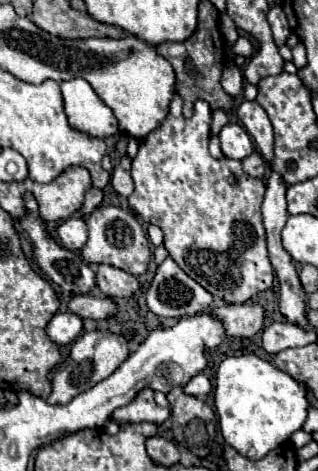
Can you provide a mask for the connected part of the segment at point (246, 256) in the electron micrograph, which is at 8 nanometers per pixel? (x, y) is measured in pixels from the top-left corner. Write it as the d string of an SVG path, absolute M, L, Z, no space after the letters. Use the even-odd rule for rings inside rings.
M174 95L166 119L156 131L142 139L138 155L132 159L132 179L136 189L128 197L128 203L140 219L150 225L158 225L164 231L164 247L186 275L196 279L206 291L222 301L246 303L260 291L270 289L274 281L274 269L266 253L266 231L260 213L266 185L262 179L254 179L244 173L240 161L214 159L208 153L212 123L212 109L208 103L198 99L194 103L192 117L182 115L182 103L182 97ZM230 175L236 177L238 183L228 183Z

